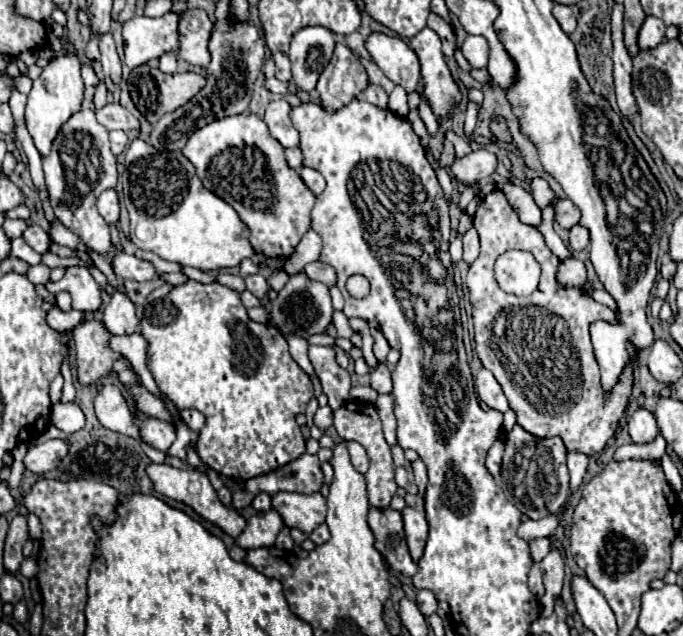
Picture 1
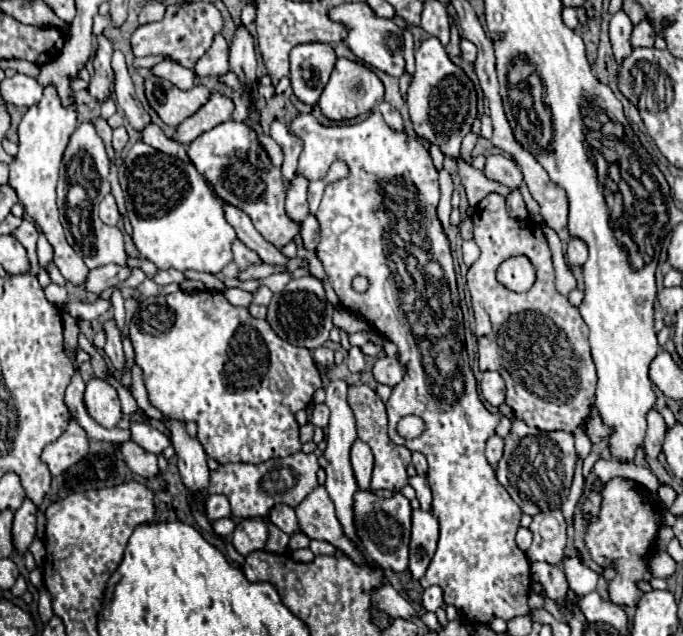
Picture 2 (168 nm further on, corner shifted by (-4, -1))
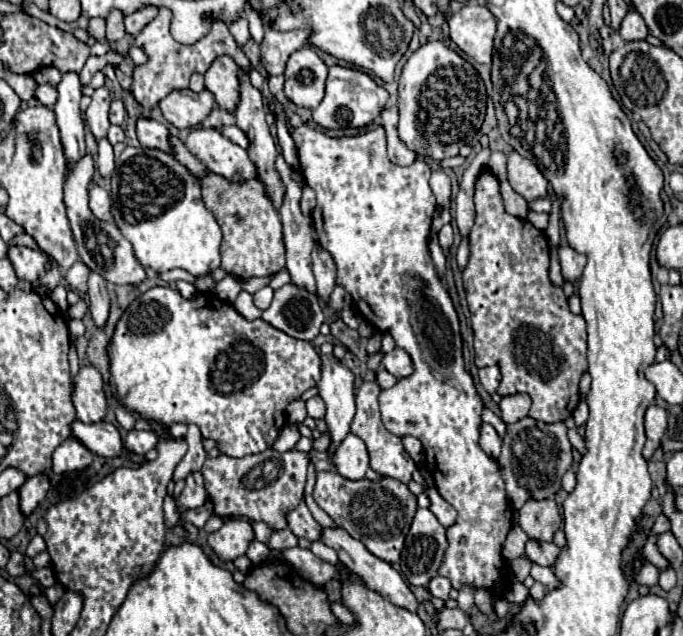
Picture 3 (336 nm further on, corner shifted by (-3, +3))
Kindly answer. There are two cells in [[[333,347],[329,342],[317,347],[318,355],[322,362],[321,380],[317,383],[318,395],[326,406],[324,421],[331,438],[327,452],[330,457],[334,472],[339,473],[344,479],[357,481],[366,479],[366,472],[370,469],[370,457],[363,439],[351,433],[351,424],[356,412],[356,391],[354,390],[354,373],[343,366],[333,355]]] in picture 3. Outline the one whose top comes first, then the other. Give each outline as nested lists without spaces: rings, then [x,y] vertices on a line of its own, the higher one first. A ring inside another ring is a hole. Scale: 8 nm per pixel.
[[[329,342],[322,343],[317,347],[318,355],[322,362],[321,380],[317,383],[319,389],[318,395],[323,399],[326,406],[326,415],[324,421],[327,424],[327,431],[329,431],[329,437],[331,438],[330,445],[327,452],[330,459],[335,455],[339,444],[351,433],[351,424],[355,418],[356,412],[356,391],[354,390],[354,373],[343,366],[339,360],[333,355],[333,347]]]
[[[349,433],[337,447],[330,463],[334,472],[344,479],[366,479],[366,472],[370,469],[370,457],[365,442],[357,435]]]

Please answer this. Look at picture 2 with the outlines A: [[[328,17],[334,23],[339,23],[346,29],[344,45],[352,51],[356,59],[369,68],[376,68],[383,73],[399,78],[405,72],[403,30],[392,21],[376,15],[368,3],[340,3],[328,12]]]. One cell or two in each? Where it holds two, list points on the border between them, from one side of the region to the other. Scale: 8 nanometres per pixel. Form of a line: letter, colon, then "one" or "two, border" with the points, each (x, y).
A: one

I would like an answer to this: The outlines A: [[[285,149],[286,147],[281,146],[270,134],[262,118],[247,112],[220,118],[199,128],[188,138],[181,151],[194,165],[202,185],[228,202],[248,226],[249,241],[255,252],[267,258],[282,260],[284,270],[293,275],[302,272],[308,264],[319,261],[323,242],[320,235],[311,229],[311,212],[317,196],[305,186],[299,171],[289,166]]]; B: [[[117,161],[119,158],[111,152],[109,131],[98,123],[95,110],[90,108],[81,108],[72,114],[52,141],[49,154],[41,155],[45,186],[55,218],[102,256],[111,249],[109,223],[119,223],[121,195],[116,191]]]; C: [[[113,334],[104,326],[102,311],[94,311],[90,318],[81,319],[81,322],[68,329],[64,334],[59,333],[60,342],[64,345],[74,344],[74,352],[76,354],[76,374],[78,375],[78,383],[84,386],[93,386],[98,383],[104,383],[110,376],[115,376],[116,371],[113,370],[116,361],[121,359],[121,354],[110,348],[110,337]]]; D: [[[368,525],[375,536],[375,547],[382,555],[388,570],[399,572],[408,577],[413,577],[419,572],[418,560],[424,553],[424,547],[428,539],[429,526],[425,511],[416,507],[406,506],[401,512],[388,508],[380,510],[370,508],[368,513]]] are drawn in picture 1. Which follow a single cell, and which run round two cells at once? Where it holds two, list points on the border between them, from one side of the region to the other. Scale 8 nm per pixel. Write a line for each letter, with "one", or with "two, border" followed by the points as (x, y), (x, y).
A: two, border (310, 228), (299, 240), (293, 252), (283, 261)
B: two, border (115, 187), (107, 187), (96, 198), (97, 212), (108, 223)
C: one
D: two, border (401, 512), (404, 539), (408, 553), (417, 563)

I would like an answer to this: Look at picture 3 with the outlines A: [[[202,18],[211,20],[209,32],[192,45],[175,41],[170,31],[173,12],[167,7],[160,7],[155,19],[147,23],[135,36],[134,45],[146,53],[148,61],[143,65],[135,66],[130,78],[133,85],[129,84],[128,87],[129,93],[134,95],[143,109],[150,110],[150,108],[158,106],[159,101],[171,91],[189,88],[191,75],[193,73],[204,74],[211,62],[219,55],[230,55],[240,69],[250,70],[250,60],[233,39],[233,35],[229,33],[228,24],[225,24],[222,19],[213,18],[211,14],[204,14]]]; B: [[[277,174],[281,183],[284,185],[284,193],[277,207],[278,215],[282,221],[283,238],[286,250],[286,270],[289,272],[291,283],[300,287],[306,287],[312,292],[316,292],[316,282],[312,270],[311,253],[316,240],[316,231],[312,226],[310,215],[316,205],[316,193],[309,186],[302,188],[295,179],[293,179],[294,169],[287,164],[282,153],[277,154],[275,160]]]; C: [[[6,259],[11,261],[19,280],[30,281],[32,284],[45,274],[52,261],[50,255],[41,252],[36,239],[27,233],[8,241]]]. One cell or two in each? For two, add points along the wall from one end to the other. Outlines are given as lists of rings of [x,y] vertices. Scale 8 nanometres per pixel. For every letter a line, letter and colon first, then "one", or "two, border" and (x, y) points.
A: one
B: two, border (303, 188), (301, 190), (299, 206), (302, 214), (309, 218)
C: two, border (8, 245), (12, 243), (19, 244), (40, 251)

